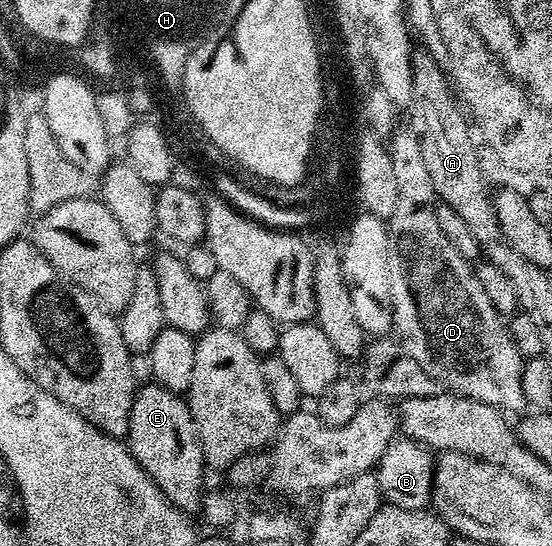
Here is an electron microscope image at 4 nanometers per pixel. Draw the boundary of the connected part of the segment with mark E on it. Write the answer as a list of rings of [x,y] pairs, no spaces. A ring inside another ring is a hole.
[[[156,385],[142,386],[137,392],[137,398],[131,405],[131,417],[129,418],[129,433],[127,446],[135,461],[146,473],[149,480],[165,495],[167,501],[171,501],[180,511],[193,513],[201,506],[203,490],[201,486],[205,483],[205,471],[207,464],[205,455],[201,452],[201,442],[195,429],[195,421],[189,412],[189,404],[184,398],[167,389]]]

